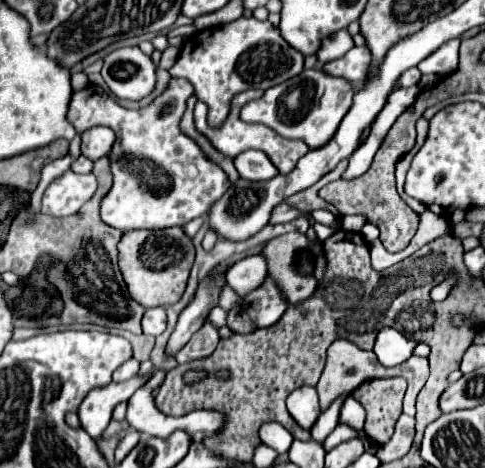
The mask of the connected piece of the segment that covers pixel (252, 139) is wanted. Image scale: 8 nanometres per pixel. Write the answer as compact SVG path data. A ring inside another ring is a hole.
M252 88L241 92L241 94L237 94L237 96L233 96L231 110L229 110L229 118L227 118L227 122L223 122L223 124L217 126L217 128L209 126L209 122L207 122L207 106L205 106L205 102L197 102L197 106L195 106L195 126L197 126L197 130L199 130L201 134L205 134L205 136L213 142L213 146L215 146L219 152L235 158L241 150L257 148L257 150L263 150L263 152L269 156L269 160L279 168L281 174L287 174L287 172L291 172L291 170L295 168L297 160L305 154L305 144L303 144L301 140L285 140L285 138L279 138L279 136L277 136L273 130L269 130L267 126L263 126L263 124L247 124L247 122L243 122L243 120L239 118L241 106L247 104L249 100L253 100L253 98L259 98L263 92L261 89Z

